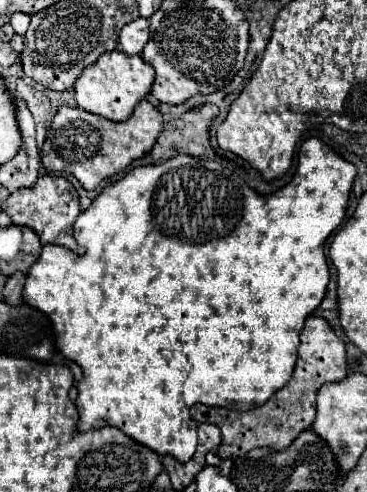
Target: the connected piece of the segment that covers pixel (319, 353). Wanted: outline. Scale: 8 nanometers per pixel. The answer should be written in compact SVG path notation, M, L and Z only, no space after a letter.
M317 315L307 317L301 333L301 347L305 349L305 353L299 357L291 381L261 407L243 411L241 423L235 423L231 419L231 411L225 407L207 407L201 403L191 407L191 417L195 421L199 423L209 421L221 429L223 433L223 443L219 447L221 459L243 455L253 447L287 449L301 431L309 429L315 417L315 395L319 387L327 381L341 381L347 375L347 359L345 359L345 343L335 335L329 321Z

